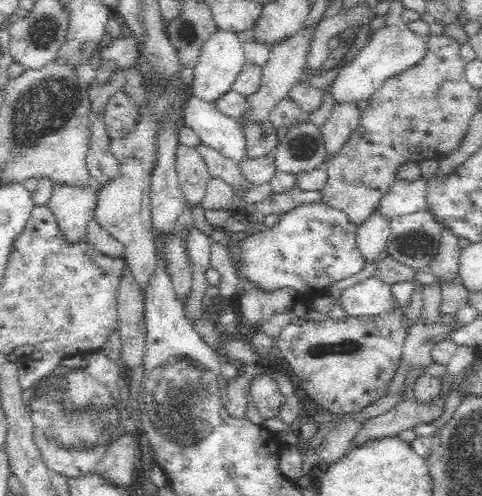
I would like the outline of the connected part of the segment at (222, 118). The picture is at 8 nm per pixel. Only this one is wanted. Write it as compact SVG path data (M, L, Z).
M190 93L184 103L184 108L184 126L192 128L196 134L200 136L204 145L223 153L224 157L231 159L237 164L249 158L248 155L246 155L246 136L238 120L234 120L232 117L221 113L215 104L200 101Z

